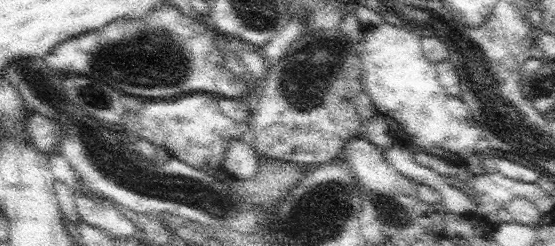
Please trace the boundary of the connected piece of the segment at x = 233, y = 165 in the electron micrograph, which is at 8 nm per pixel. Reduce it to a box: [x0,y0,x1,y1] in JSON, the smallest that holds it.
[222,140,262,182]

